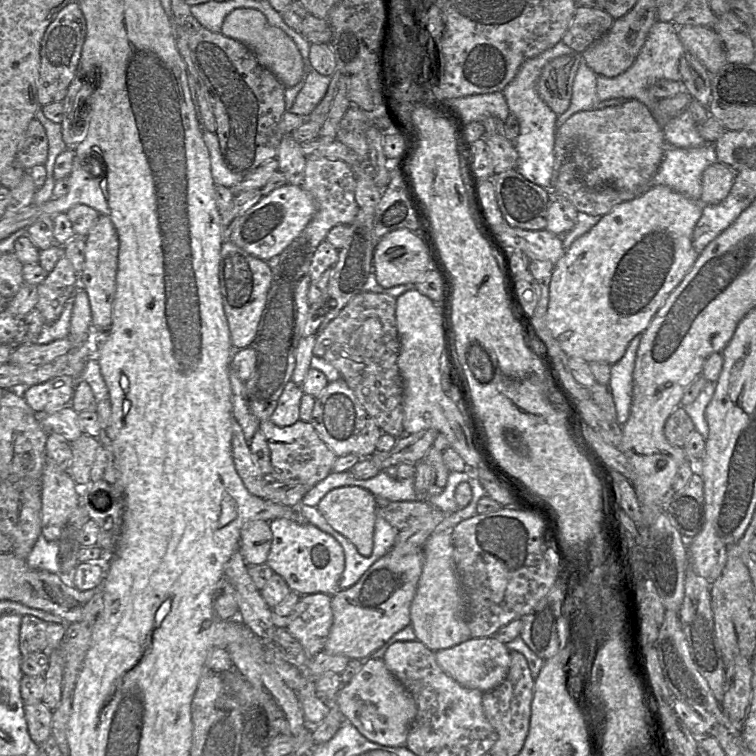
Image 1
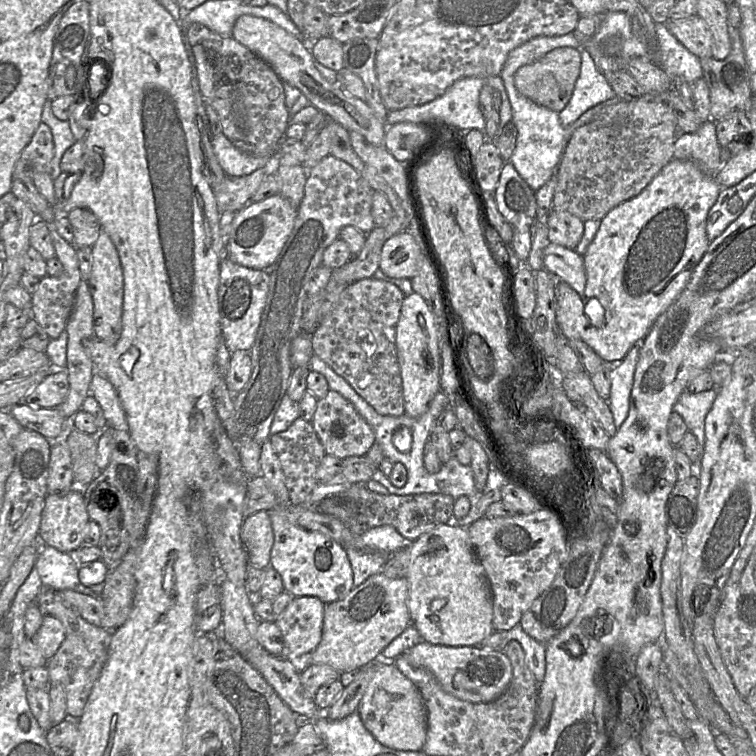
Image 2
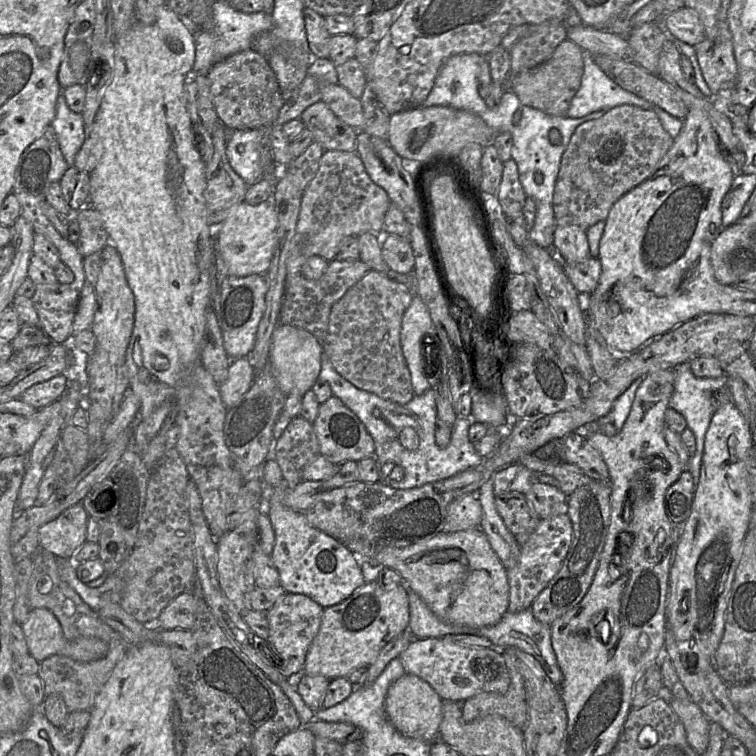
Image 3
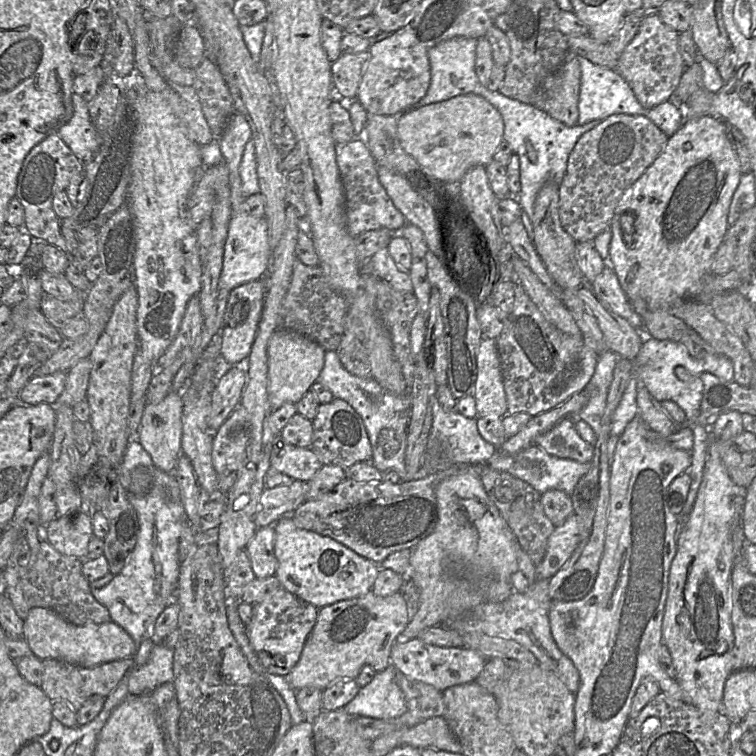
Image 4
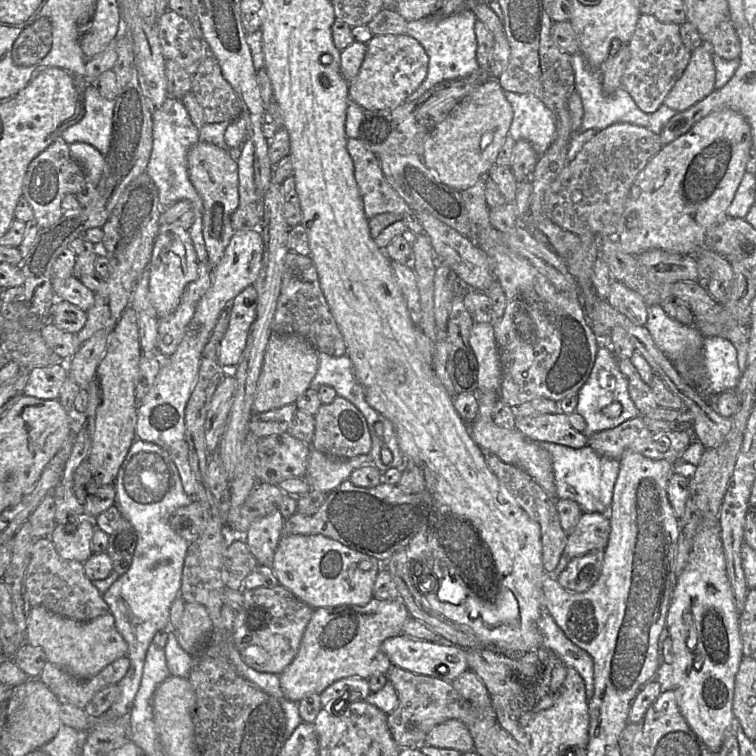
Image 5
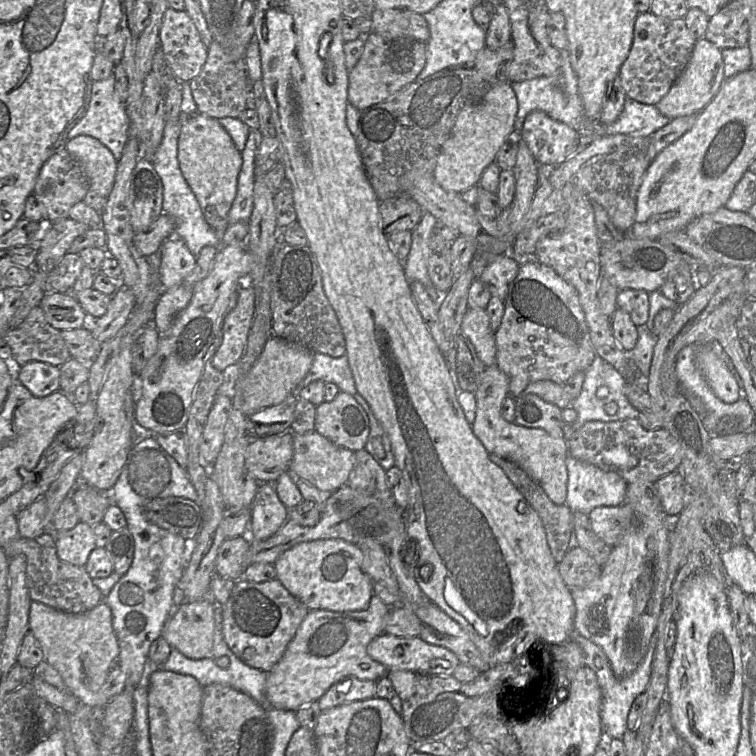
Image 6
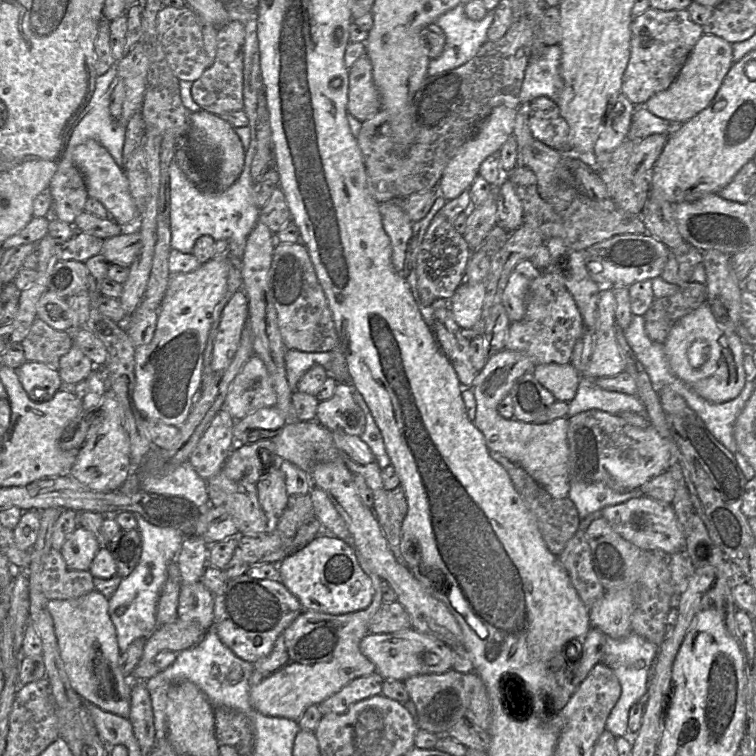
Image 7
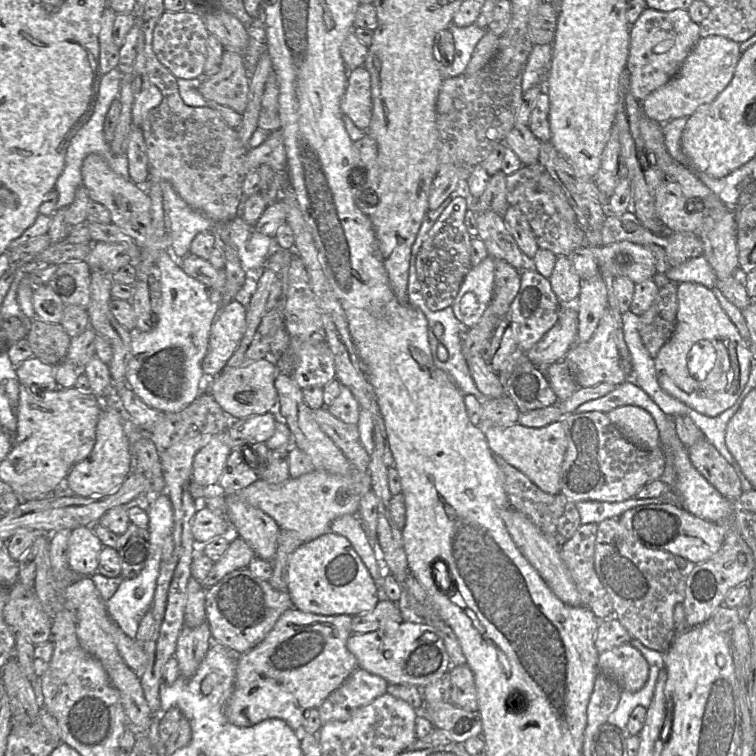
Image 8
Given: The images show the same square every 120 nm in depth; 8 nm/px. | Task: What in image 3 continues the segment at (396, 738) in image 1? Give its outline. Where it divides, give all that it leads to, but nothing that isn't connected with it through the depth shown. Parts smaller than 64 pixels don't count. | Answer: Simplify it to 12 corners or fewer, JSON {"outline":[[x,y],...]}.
{"outline":[[405,673],[385,712],[402,735],[433,743],[443,700]]}

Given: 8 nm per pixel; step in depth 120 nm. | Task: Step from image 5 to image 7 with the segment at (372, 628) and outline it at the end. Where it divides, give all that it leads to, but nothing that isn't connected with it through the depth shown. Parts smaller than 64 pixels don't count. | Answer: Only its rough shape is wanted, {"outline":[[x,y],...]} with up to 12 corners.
{"outline":[[383,604],[302,612],[253,664],[249,699],[297,722],[376,672],[359,645]]}

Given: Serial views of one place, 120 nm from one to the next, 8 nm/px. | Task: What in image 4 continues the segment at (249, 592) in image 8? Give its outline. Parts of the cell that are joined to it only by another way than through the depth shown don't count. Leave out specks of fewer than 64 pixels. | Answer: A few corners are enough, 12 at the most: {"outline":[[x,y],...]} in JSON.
{"outline":[[282,587],[253,606],[246,626],[256,653],[275,646],[287,676],[319,609]]}

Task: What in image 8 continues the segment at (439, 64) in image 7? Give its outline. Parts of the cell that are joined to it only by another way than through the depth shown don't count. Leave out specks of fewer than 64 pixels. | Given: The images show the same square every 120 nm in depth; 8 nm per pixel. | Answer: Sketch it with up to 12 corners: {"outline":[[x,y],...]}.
{"outline":[[475,23],[451,24],[453,62],[440,68],[444,78],[464,73],[476,45],[486,33]]}

